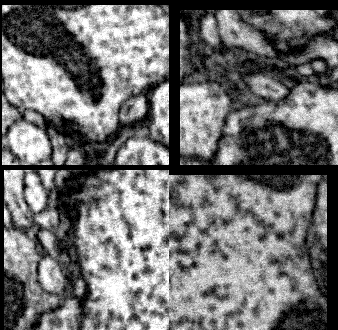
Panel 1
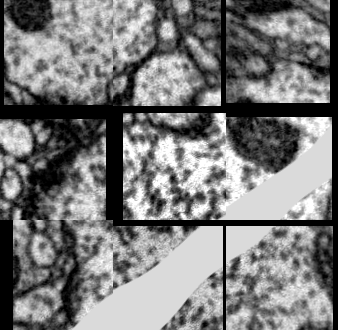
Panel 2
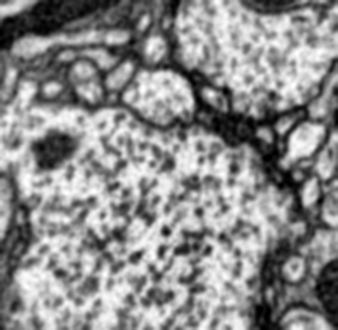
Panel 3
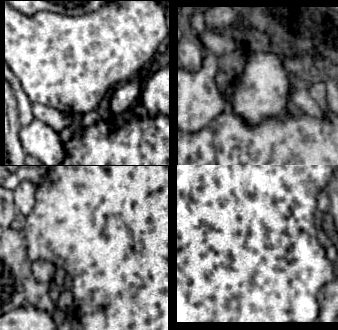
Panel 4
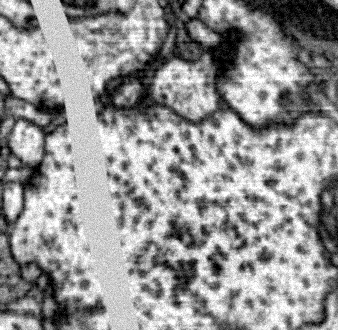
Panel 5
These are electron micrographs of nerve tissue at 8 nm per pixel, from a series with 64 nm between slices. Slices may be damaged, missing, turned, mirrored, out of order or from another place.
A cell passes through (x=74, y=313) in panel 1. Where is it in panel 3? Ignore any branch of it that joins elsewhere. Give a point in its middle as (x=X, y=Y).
(x=299, y=328)

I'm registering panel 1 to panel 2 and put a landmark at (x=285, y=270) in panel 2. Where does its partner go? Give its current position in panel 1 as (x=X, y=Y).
(x=269, y=262)

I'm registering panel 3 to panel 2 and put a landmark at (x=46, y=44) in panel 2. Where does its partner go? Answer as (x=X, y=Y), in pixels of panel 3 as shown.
(x=288, y=58)

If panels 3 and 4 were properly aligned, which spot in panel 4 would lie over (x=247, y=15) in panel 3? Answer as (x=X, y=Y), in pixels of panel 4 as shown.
(x=95, y=16)

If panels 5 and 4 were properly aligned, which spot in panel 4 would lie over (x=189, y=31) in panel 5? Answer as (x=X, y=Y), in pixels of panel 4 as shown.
(x=191, y=38)

